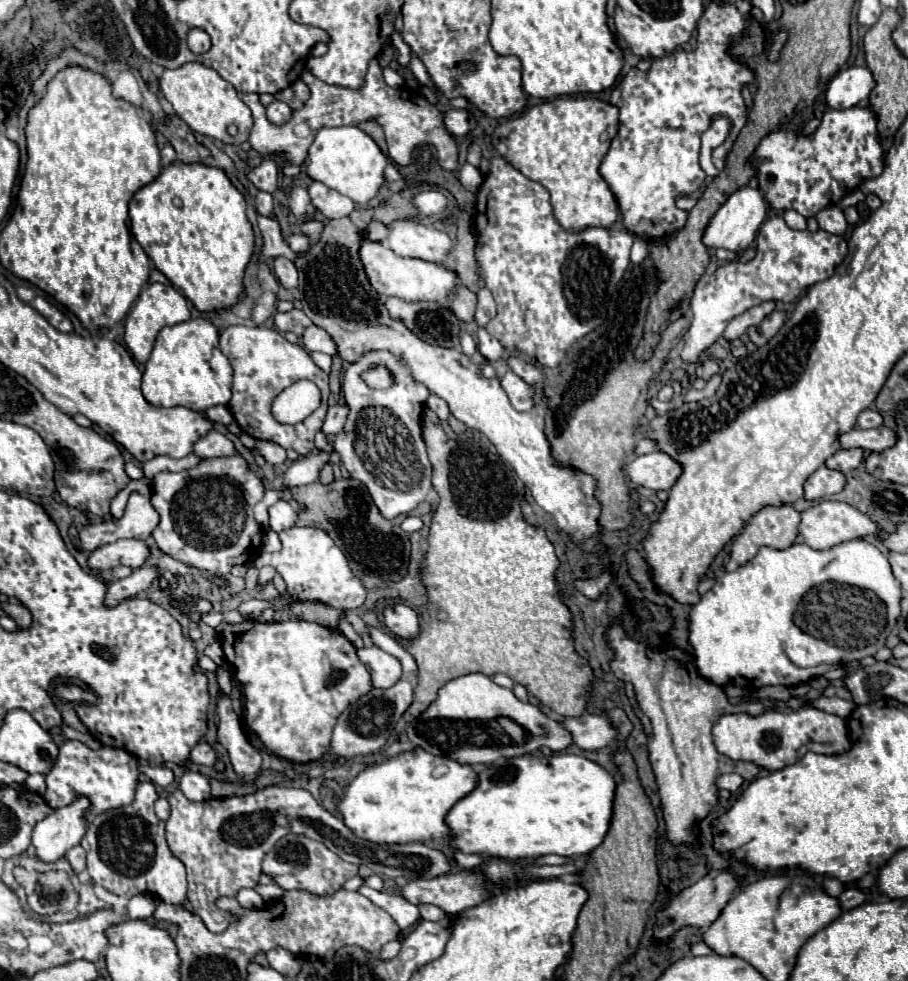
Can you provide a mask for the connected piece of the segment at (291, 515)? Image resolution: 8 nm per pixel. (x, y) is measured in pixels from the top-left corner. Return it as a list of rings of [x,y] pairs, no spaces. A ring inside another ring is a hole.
[[[284,500],[276,502],[276,504],[270,508],[270,528],[272,528],[274,532],[282,532],[282,530],[292,528],[292,526],[296,524],[296,520],[298,520],[296,510],[294,510],[288,502],[284,502]]]

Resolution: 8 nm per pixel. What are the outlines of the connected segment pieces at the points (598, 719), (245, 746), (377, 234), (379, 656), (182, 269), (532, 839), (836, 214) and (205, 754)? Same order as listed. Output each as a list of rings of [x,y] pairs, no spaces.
[[[584,714],[578,718],[564,718],[562,722],[572,732],[574,744],[584,750],[604,748],[618,734],[606,714]]]
[[[222,698],[218,702],[218,716],[220,716],[220,724],[218,724],[218,740],[220,744],[228,750],[232,766],[236,770],[236,774],[240,774],[244,780],[254,780],[260,764],[262,764],[262,756],[260,752],[248,742],[240,718],[238,714],[234,714],[232,704],[228,698]]]
[[[370,222],[368,228],[366,228],[366,238],[370,242],[384,242],[388,236],[388,228],[380,222]]]
[[[378,646],[358,650],[358,658],[368,668],[368,672],[372,676],[372,684],[376,688],[390,688],[402,676],[400,662],[394,656],[390,656],[388,652],[380,650]]]
[[[172,162],[170,166],[166,166],[160,176],[146,184],[144,188],[140,188],[134,198],[130,200],[130,230],[132,230],[132,236],[138,240],[138,244],[144,248],[144,252],[150,256],[150,260],[154,262],[156,270],[160,270],[176,290],[180,290],[194,306],[196,310],[200,312],[220,312],[220,310],[228,310],[232,308],[234,304],[238,304],[244,296],[244,272],[246,272],[246,266],[254,254],[254,230],[252,230],[252,224],[248,222],[246,218],[246,202],[244,202],[244,196],[232,186],[232,182],[228,180],[228,176],[218,170],[218,168],[210,168],[210,166],[204,166],[204,164],[180,164],[180,162]]]
[[[520,756],[478,768],[480,784],[446,816],[452,846],[486,858],[538,858],[546,854],[580,856],[596,850],[608,834],[616,782],[600,764],[576,756]]]
[[[828,206],[824,210],[820,210],[816,214],[816,220],[818,220],[818,226],[830,234],[836,234],[836,236],[842,236],[846,234],[848,230],[848,224],[846,224],[846,218],[842,214],[842,210],[838,206]]]
[[[208,742],[196,744],[196,748],[190,752],[190,760],[200,766],[214,766],[216,762],[216,748]]]

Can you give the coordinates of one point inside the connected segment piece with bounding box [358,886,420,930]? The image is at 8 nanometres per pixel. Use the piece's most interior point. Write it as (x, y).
(406, 914)

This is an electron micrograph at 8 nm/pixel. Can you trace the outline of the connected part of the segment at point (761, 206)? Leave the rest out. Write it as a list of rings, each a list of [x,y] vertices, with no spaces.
[[[744,186],[744,188],[736,190],[734,194],[730,194],[730,198],[720,206],[720,210],[710,220],[710,224],[704,232],[704,244],[710,250],[716,250],[716,248],[726,248],[726,250],[734,250],[734,252],[746,250],[754,242],[758,228],[766,220],[766,210],[768,210],[768,206],[766,206],[764,194],[758,188]]]

